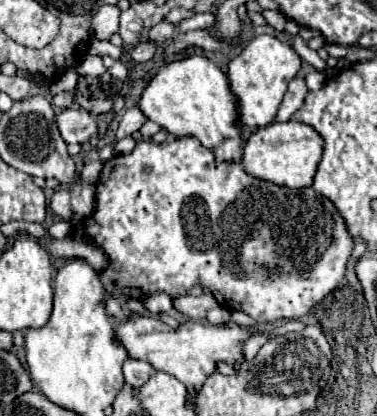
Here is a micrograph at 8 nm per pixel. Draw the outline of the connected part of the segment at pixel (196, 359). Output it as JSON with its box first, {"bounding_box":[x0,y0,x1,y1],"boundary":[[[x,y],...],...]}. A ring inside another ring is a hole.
{"bounding_box":[117,316,259,396],"boundary":[[[129,316],[123,324],[117,326],[117,338],[125,346],[129,358],[147,360],[155,370],[163,370],[173,374],[177,380],[181,380],[189,394],[195,396],[203,388],[203,382],[215,372],[215,366],[219,362],[225,362],[229,366],[235,366],[243,360],[243,344],[259,334],[257,328],[245,328],[235,324],[233,320],[225,324],[207,324],[207,322],[185,322],[177,328],[171,328],[163,324],[161,320],[153,316]]]}

